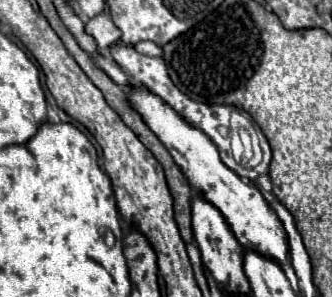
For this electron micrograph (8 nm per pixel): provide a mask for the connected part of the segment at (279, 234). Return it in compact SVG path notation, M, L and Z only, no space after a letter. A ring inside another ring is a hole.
M143 87L129 89L129 101L133 107L141 113L149 129L161 139L161 143L169 149L175 163L183 169L185 177L189 179L189 185L201 193L207 201L211 201L227 219L233 235L245 249L255 249L261 255L267 255L279 263L283 263L289 257L289 245L285 237L285 229L281 221L277 219L275 211L269 207L269 203L263 199L261 191L245 183L235 171L231 171L221 159L219 151L213 145L213 141L199 129L191 127L177 111L173 111L165 101L161 101L157 95L149 93Z

